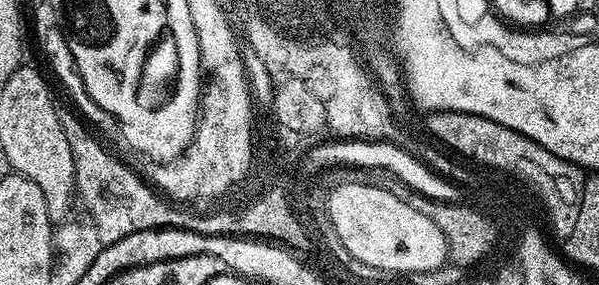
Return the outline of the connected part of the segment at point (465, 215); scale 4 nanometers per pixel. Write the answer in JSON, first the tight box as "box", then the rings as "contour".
{"box":[328,166,492,268],"contour":[[[359,166],[357,169],[339,170],[336,173],[328,174],[328,178],[336,178],[336,182],[341,186],[345,182],[366,184],[370,188],[382,188],[386,192],[390,192],[390,196],[398,196],[398,200],[402,200],[402,204],[410,204],[410,208],[418,208],[418,212],[422,212],[422,216],[430,216],[430,220],[434,220],[434,224],[438,224],[442,236],[446,238],[448,262],[451,265],[468,268],[468,266],[474,265],[475,267],[482,262],[492,239],[492,231],[484,223],[487,213],[476,211],[474,207],[464,206],[465,204],[460,202],[439,202],[433,198],[427,198],[425,194],[420,194],[409,183],[394,177],[388,170],[382,168]]]}

